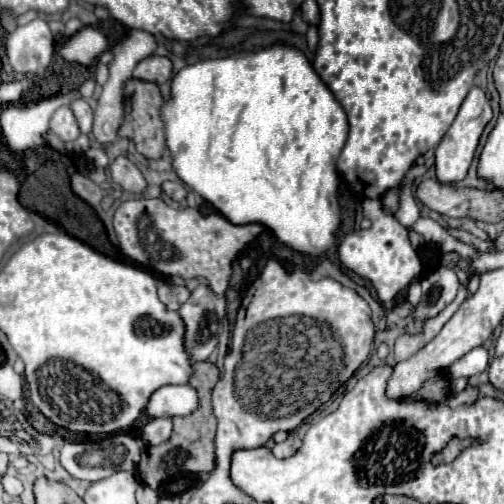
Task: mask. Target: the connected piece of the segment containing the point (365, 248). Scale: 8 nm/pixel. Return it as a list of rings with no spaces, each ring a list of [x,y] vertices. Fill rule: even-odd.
[[[365,198],[363,214],[371,220],[371,228],[347,234],[337,246],[337,256],[345,268],[353,270],[361,278],[371,280],[379,302],[389,306],[401,290],[405,290],[415,278],[421,276],[421,260],[409,242],[407,228],[403,228],[393,216],[387,216],[381,210],[381,200]]]

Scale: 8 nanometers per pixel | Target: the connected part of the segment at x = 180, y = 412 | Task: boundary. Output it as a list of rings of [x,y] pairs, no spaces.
[[[163,386],[151,396],[147,414],[153,418],[189,416],[197,410],[197,404],[199,398],[193,386]]]

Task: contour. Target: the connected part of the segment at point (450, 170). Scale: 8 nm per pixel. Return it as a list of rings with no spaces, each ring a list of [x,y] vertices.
[[[473,86],[459,108],[455,122],[451,124],[449,132],[443,136],[443,140],[439,142],[439,146],[435,150],[435,172],[437,172],[437,178],[441,182],[457,184],[467,176],[467,170],[473,162],[473,154],[475,154],[477,144],[479,144],[479,138],[481,138],[481,134],[491,118],[493,118],[493,110],[491,110],[491,104],[485,96],[485,90],[479,86]]]

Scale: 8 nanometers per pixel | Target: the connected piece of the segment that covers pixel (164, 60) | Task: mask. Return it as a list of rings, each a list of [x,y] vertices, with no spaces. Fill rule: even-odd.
[[[149,56],[137,64],[133,70],[133,78],[155,82],[155,84],[165,84],[173,74],[173,64],[167,56]]]

